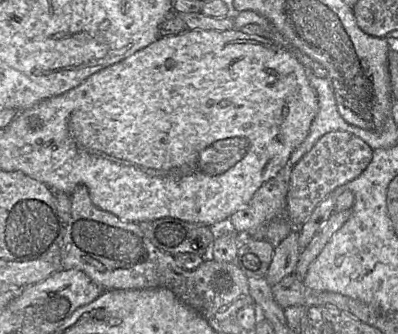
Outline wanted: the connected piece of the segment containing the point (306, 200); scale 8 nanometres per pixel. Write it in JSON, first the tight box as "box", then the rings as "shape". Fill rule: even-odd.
{"box":[286,131,372,228],"shape":[[[332,131],[320,137],[292,167],[286,198],[286,217],[292,226],[298,228],[336,188],[357,178],[370,164],[372,155],[371,147],[349,132]]]}

